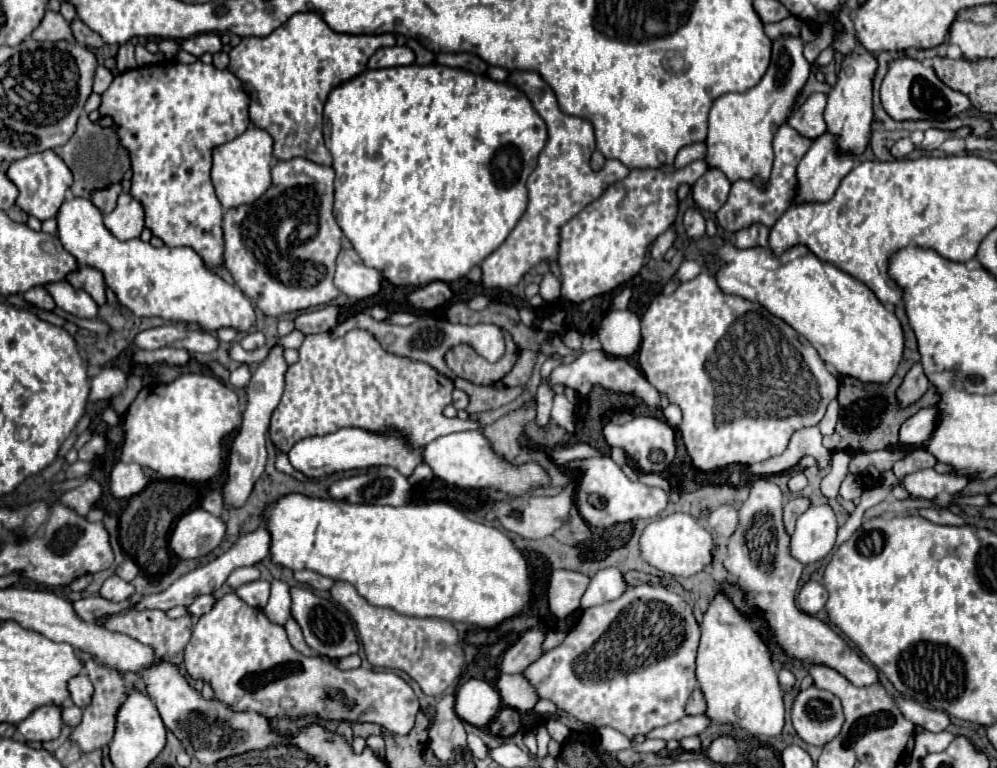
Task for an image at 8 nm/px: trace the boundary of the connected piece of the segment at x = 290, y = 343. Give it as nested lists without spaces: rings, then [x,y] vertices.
[[[294,330],[290,332],[288,336],[282,336],[282,338],[276,338],[278,342],[282,342],[284,348],[300,348],[302,346],[302,340],[304,340],[304,334],[300,330]]]

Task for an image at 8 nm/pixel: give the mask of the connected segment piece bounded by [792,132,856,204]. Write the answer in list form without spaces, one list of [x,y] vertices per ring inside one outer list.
[[[828,132],[824,136],[820,136],[818,140],[814,140],[810,150],[806,152],[806,156],[802,158],[802,162],[798,166],[798,172],[796,172],[798,182],[794,186],[792,204],[814,204],[814,202],[830,200],[830,196],[834,196],[834,192],[838,190],[838,184],[842,182],[846,172],[850,172],[854,168],[854,162],[856,162],[856,156],[840,154],[838,142]]]

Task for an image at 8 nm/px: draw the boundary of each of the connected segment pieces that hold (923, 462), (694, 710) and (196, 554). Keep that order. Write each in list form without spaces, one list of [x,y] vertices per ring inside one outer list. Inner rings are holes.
[[[916,448],[916,450],[912,450],[906,458],[898,460],[898,462],[894,464],[892,472],[896,474],[898,480],[902,480],[902,478],[908,476],[908,474],[914,474],[914,472],[924,470],[924,468],[932,468],[934,464],[936,464],[936,460],[934,460],[934,456],[930,456],[930,452],[926,452],[924,448]]]
[[[696,688],[696,690],[692,692],[688,704],[686,704],[686,714],[704,714],[704,710],[706,710],[704,696],[702,696],[702,692]]]
[[[194,508],[176,522],[170,534],[170,548],[178,558],[194,560],[212,552],[220,544],[224,530],[226,526],[218,516]]]

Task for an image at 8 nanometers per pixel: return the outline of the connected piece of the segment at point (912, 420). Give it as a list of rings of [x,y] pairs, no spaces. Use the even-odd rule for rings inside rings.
[[[924,408],[918,410],[914,416],[910,416],[898,432],[898,440],[900,444],[906,446],[920,446],[930,438],[930,432],[934,430],[934,422],[936,422],[936,408]]]

